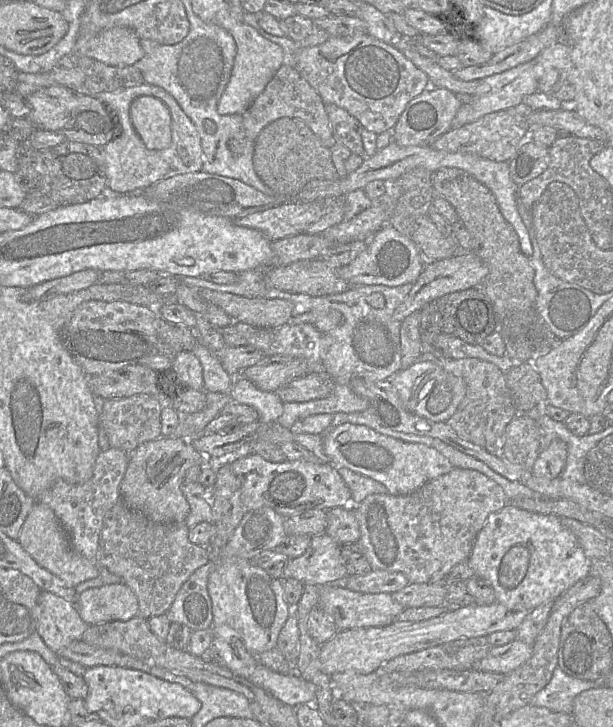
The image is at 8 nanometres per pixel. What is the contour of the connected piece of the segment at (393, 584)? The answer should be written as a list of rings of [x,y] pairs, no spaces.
[[[372,570],[367,574],[347,576],[345,588],[361,593],[377,594],[394,593],[407,585],[409,580],[403,573]]]

